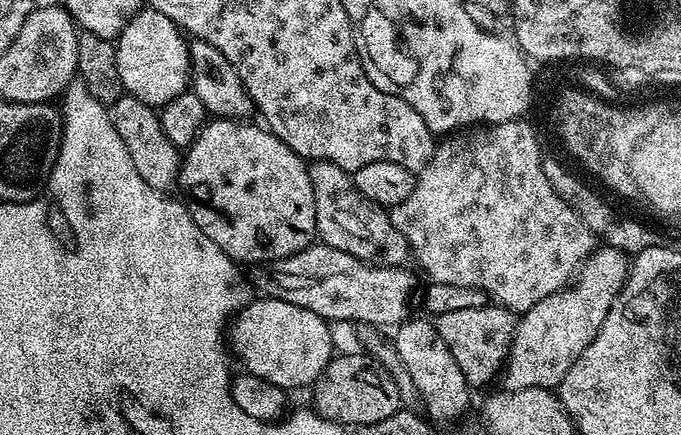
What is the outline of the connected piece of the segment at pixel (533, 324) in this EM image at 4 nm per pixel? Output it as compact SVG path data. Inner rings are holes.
M607 246L597 247L580 265L567 288L562 288L559 292L542 298L542 302L535 304L529 312L523 313L516 321L516 332L512 335L510 347L506 352L508 365L504 368L503 391L513 392L527 388L559 389L562 378L566 378L570 366L574 366L582 350L586 350L586 346L594 342L602 322L606 322L606 314L610 314L610 306L616 301L626 282L629 267L630 260L627 255Z

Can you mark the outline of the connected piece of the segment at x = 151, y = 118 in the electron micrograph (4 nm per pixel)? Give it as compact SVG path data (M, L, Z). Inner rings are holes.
M125 94L111 101L110 115L114 130L118 130L118 138L122 138L122 142L126 142L126 150L130 150L130 162L134 162L134 170L138 170L138 174L142 174L142 178L156 192L167 193L168 188L175 189L180 178L182 152L174 146L174 142L170 142L170 138L166 138L157 109Z

